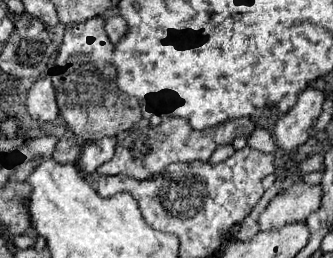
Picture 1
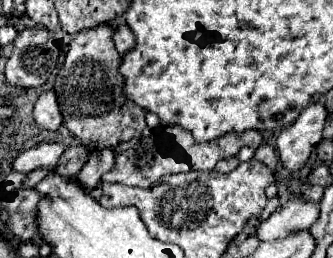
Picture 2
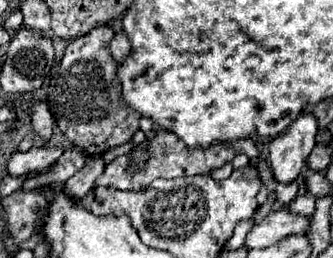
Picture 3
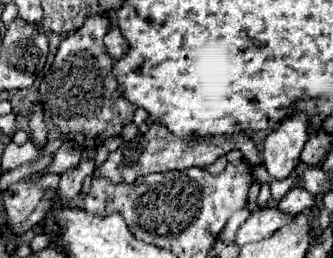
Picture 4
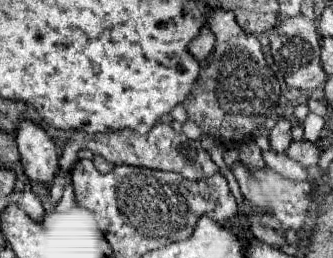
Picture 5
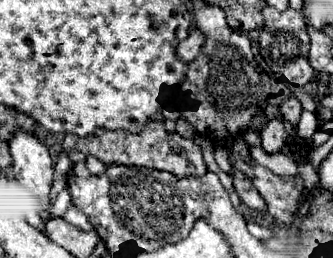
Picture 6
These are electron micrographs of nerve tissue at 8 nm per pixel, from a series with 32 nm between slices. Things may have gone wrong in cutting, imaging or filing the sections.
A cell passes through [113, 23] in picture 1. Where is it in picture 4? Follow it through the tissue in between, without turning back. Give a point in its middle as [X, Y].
[116, 45]

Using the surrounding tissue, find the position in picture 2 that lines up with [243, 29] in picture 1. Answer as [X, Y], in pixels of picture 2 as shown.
[248, 40]

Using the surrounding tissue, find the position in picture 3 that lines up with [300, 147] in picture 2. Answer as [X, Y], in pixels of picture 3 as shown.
[293, 154]

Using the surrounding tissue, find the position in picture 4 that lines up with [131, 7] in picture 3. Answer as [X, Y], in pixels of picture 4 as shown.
[124, 1]

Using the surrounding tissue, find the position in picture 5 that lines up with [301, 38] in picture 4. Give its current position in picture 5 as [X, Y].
[18, 37]

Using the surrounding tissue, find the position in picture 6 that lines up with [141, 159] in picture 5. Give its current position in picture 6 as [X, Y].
[134, 160]

